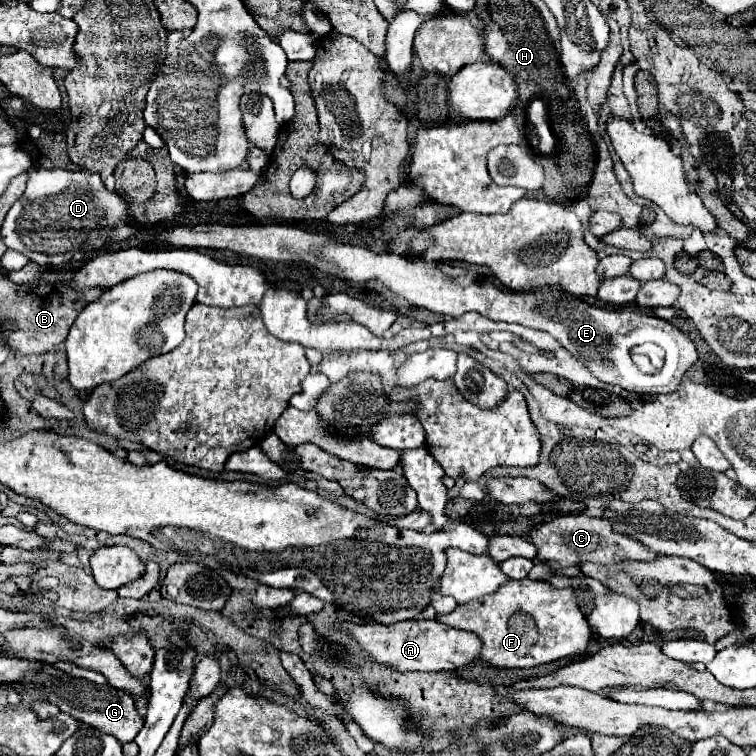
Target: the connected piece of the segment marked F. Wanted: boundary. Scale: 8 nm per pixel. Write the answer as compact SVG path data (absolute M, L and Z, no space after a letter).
M531 579L507 581L505 585L501 585L501 589L497 589L497 593L483 597L481 601L469 601L465 605L457 605L455 611L447 615L437 615L437 619L455 629L477 633L477 637L483 643L479 659L501 669L529 669L529 667L551 663L563 657L585 655L589 639L593 635L585 615L577 607L573 589L555 589L547 581L531 581Z

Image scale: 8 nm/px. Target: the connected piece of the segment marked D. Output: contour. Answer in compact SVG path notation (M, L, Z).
M29 169L29 181L23 197L9 209L1 227L1 239L9 249L27 255L43 267L69 263L75 251L83 247L101 247L107 237L95 237L97 231L111 227L117 219L129 219L129 203L109 193L97 173L65 169Z

